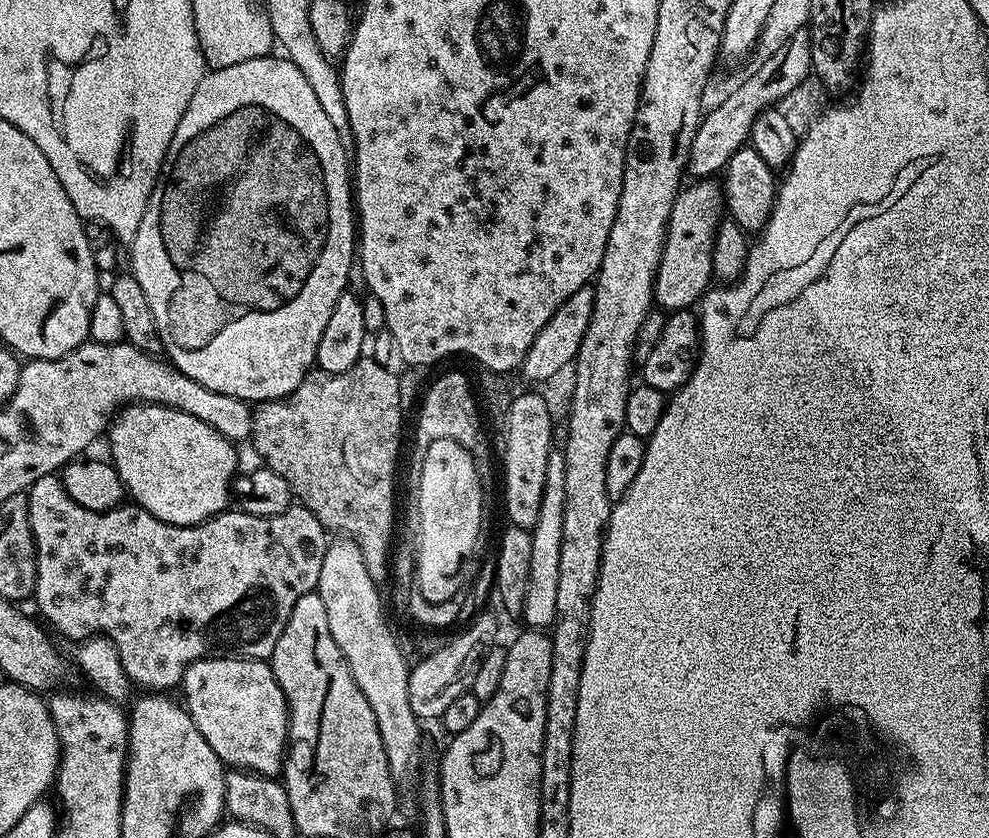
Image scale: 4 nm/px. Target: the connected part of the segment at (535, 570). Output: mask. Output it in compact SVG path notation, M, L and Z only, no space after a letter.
M561 451L549 453L546 484L543 487L542 507L538 522L530 529L532 545L530 546L530 578L526 602L522 613L527 627L532 630L548 630L556 622L558 606L558 558L562 555L562 514L565 504L565 462Z

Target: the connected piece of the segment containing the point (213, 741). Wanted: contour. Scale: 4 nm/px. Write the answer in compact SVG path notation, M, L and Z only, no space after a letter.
M213 656L207 660L196 660L184 672L183 688L183 703L194 726L198 726L198 734L206 738L210 750L218 754L225 766L267 778L281 775L288 743L288 699L278 686L268 660L250 660L234 656Z

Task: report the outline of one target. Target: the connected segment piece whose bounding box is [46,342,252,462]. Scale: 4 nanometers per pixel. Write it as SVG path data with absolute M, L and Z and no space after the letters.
M85 342L70 354L52 360L50 370L62 370L62 374L52 376L58 376L61 381L60 386L51 387L46 393L48 410L53 414L66 413L66 430L70 426L70 448L64 448L69 462L87 453L84 451L100 435L100 439L105 435L117 413L135 403L160 404L164 408L182 410L182 414L190 414L206 422L206 426L214 426L218 434L233 442L249 439L252 432L252 412L245 401L206 390L206 386L194 382L194 378L182 374L182 370L172 367L171 363L156 359L160 358L127 342Z

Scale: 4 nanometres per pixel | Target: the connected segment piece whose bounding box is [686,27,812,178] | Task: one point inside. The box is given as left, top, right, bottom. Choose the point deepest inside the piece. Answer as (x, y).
(723, 131)

